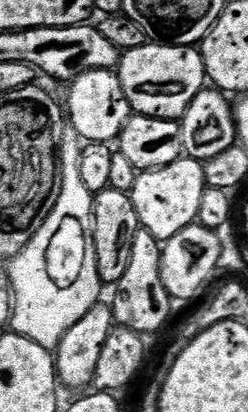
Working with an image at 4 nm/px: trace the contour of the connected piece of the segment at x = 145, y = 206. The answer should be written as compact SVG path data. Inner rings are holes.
M182 157L162 168L140 172L131 194L142 228L151 233L151 237L166 241L197 223L199 205L203 201L205 189L205 163Z

